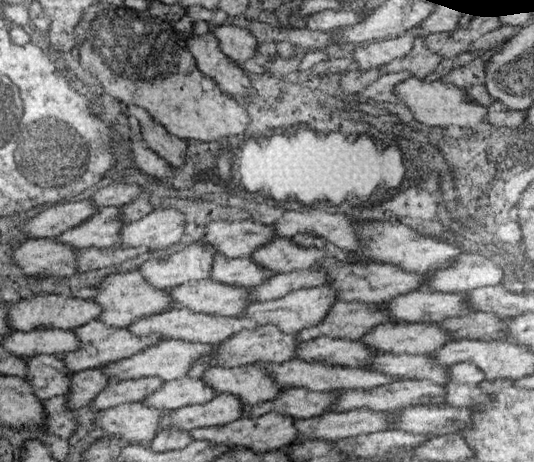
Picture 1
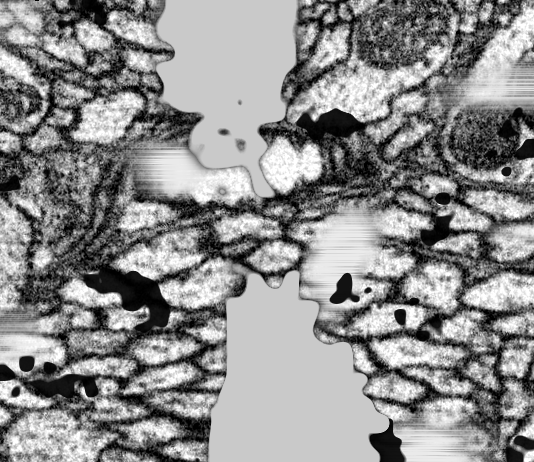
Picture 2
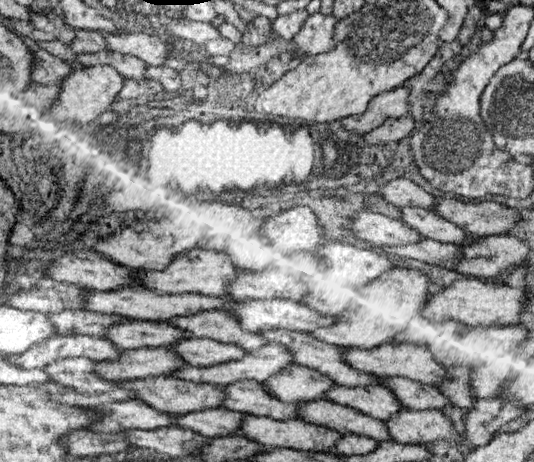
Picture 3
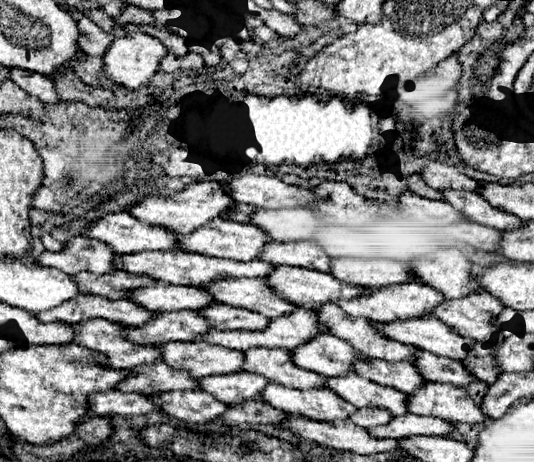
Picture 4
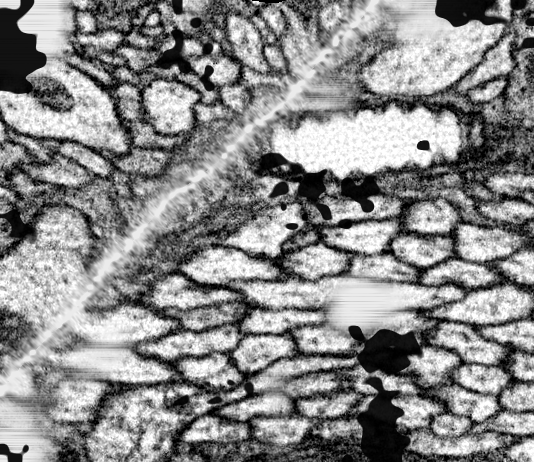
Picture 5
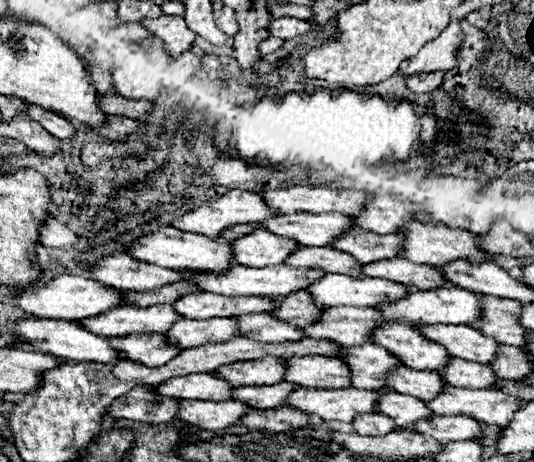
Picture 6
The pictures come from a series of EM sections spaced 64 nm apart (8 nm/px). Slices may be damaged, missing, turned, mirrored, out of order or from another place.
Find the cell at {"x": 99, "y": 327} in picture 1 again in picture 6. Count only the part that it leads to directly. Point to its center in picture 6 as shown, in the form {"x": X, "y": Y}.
{"x": 498, "y": 317}

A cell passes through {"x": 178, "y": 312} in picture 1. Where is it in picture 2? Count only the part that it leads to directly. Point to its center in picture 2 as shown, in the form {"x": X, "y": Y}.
{"x": 382, "y": 319}

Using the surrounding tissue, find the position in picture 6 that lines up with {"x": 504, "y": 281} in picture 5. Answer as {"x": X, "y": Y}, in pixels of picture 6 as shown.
{"x": 432, "y": 283}

